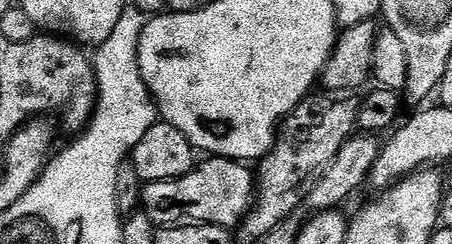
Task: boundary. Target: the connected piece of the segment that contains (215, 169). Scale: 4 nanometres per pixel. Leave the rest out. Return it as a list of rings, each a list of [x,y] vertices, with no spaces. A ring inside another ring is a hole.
[[[209,157],[189,174],[174,180],[149,182],[142,190],[142,210],[157,228],[173,224],[207,224],[239,227],[254,205],[258,182],[247,165],[233,158]],[[208,161],[208,162],[204,162]]]

